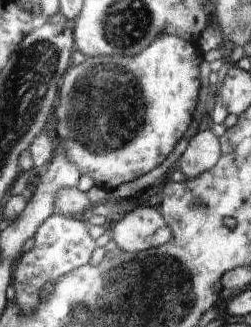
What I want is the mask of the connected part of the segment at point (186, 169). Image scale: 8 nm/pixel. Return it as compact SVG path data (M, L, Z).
M210 129L198 131L178 159L178 164L180 164L180 170L184 173L186 180L195 179L210 172L221 154L219 138Z

